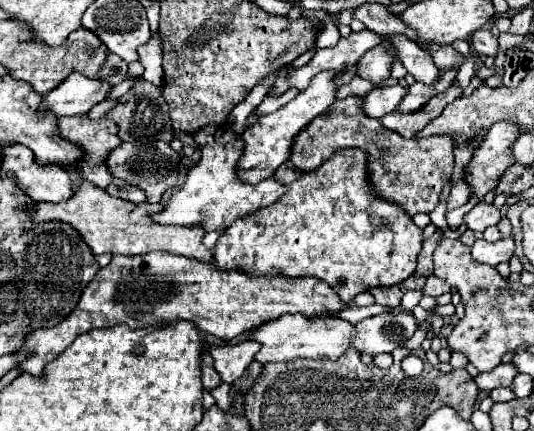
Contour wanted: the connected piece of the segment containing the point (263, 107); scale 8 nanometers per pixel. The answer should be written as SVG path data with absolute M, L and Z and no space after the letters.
M267 94L263 98L262 103L258 106L257 112L248 117L246 127L249 128L251 125L253 125L261 115L274 112L275 110L284 106L284 104L285 100L283 96L273 97Z

